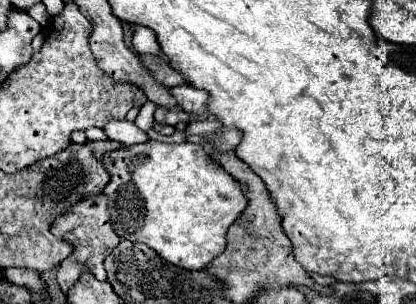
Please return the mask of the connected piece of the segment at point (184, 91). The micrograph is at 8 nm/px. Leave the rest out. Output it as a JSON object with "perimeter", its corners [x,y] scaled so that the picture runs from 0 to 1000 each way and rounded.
{"perimeter":[[[442,276],[442,283],[418,283],[409,309],[423,322],[428,349],[433,349],[442,368],[466,375],[466,382],[500,375],[500,368],[490,368],[490,362],[495,362],[495,342],[500,342],[500,329],[505,329],[505,309],[500,309],[495,296],[476,296],[476,289],[462,289],[462,283]]]}

